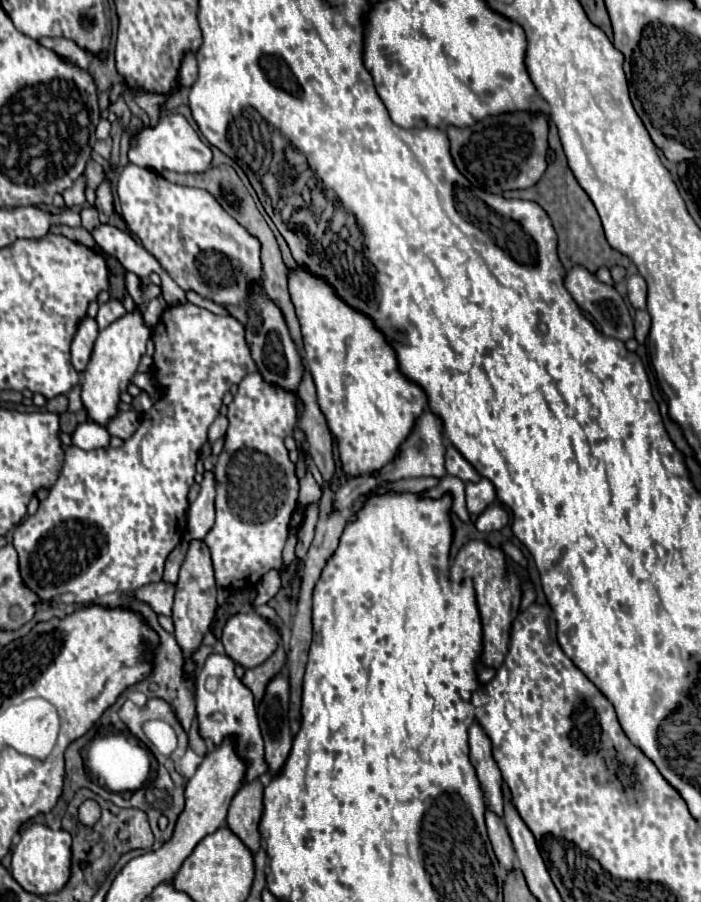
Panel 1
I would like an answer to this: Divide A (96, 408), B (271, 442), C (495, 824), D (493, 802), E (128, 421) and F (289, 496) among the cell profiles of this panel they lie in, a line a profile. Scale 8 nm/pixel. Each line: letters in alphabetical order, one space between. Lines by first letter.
A
B F
C
D
E

